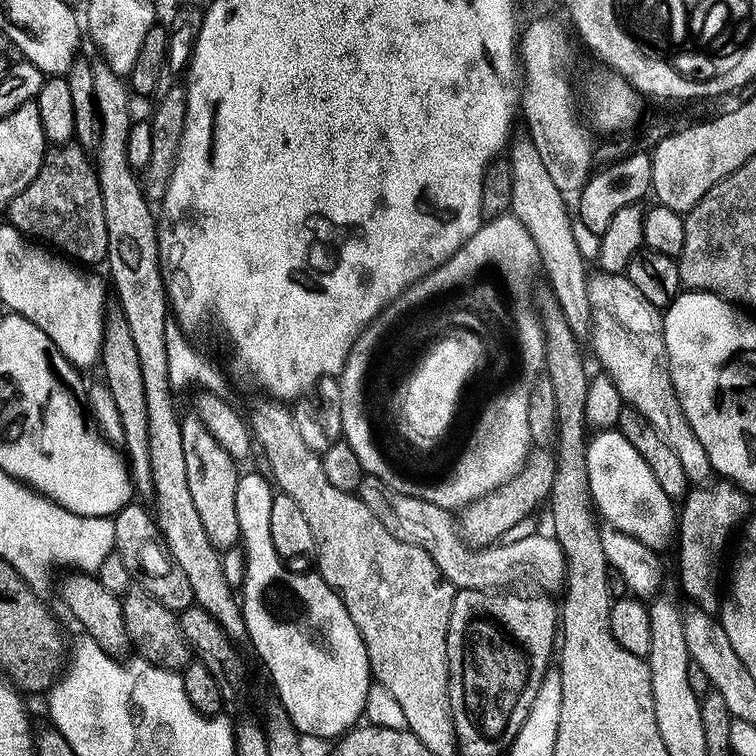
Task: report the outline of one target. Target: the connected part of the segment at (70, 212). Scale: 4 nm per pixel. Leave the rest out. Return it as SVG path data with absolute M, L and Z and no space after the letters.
M62 153L60 164L49 159L41 166L34 182L8 203L6 220L33 241L43 242L73 261L79 262L84 256L96 256L103 261L108 255L108 235L100 180L95 174L72 176L75 172L74 153Z

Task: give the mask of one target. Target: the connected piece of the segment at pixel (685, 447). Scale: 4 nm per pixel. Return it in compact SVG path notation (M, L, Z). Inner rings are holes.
M656 324L656 332L652 332L652 328L648 328L648 332L640 332L640 328L636 328L636 332L604 328L600 336L590 336L590 346L596 351L601 366L605 368L601 369L608 379L614 382L620 399L625 405L636 409L658 434L662 434L670 450L678 454L678 462L682 464L682 470L687 474L689 481L707 481L713 475L710 458L706 458L702 442L698 442L694 430L686 422L684 411L680 409L680 402L672 388L664 350L664 324Z

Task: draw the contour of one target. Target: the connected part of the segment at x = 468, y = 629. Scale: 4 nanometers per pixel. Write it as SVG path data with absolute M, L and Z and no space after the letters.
M480 612L466 618L462 642L456 644L460 648L460 670L466 670L464 678L460 674L460 702L466 712L466 720L470 726L508 726L518 702L524 702L526 690L532 688L532 680L542 680L548 670L540 668L538 672L542 674L532 678L534 658L530 648L516 636L516 632L510 630L510 626L490 612Z

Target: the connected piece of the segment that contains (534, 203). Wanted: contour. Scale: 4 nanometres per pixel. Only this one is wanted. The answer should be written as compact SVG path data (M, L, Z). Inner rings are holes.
M527 134L517 135L511 141L506 152L506 163L512 172L512 207L511 215L517 216L526 226L532 241L536 243L536 252L541 256L541 271L546 274L552 292L556 298L555 305L566 318L579 340L587 339L592 331L591 306L589 302L589 273L584 264L585 257L580 253L576 241L574 220L568 217L568 208L564 205L565 193L554 186L546 162L538 154L534 142ZM508 156L508 157L507 157Z

